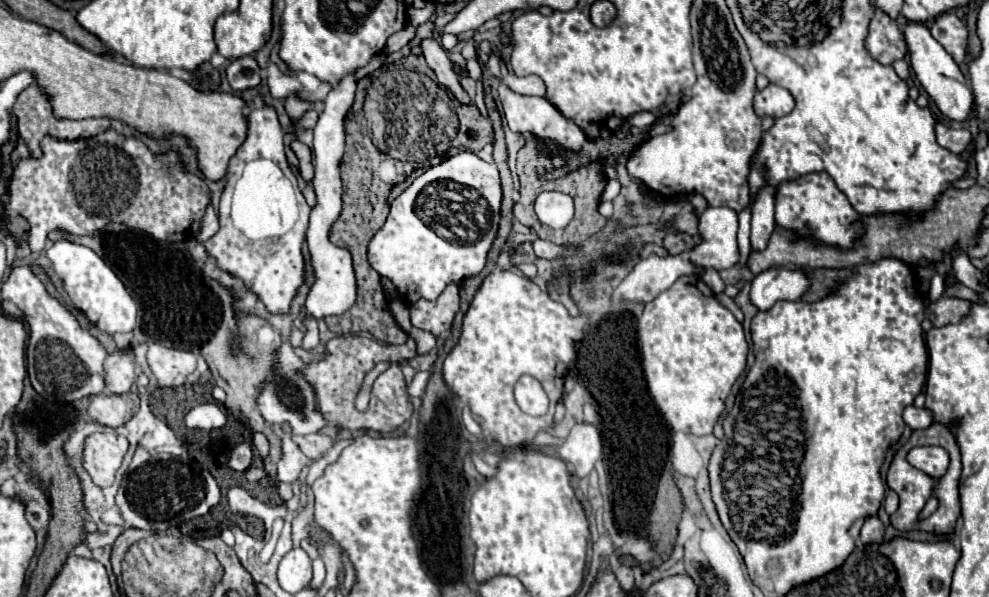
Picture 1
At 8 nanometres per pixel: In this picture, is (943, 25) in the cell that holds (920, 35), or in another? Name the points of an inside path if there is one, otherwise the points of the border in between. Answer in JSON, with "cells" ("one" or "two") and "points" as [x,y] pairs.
{"cells":"two","points":[[929,24],[932,36],[944,46],[946,52],[959,65]]}

